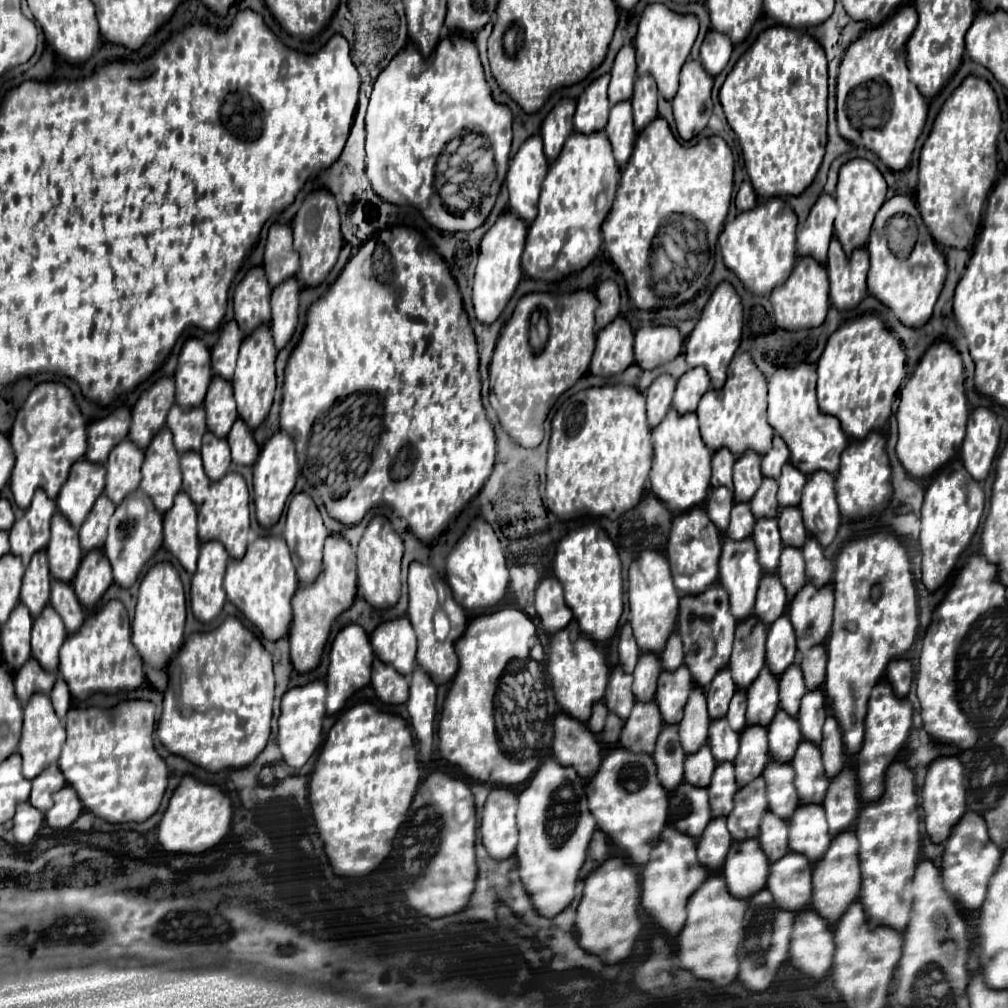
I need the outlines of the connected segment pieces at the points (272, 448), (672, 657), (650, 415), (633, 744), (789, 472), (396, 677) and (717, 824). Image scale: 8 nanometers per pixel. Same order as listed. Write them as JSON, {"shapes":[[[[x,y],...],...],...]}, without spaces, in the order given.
{"shapes":[[[[279,431],[265,443],[263,451],[259,453],[259,457],[253,465],[255,513],[257,513],[257,521],[261,527],[273,527],[279,521],[283,507],[297,483],[297,475],[299,475],[299,463],[297,463],[297,455],[295,455],[295,441],[291,437],[287,437],[287,433]]],[[[677,633],[671,635],[671,641],[667,641],[665,651],[661,653],[661,667],[665,671],[677,671],[683,665],[683,645]]],[[[661,375],[653,381],[649,391],[645,393],[647,399],[647,421],[653,427],[657,427],[667,411],[671,409],[671,399],[675,391],[675,379],[671,375]]],[[[655,701],[635,703],[631,717],[623,725],[619,745],[631,753],[647,753],[653,755],[657,737],[663,729],[663,719]]],[[[787,463],[783,467],[783,473],[779,477],[779,491],[777,491],[777,501],[779,501],[781,509],[799,505],[805,481],[807,481],[807,477],[803,473],[799,473],[799,469],[795,469],[791,463]]],[[[375,659],[371,685],[375,695],[387,705],[403,705],[409,699],[409,677],[403,677],[391,669],[391,665],[383,665],[383,661]]],[[[717,817],[711,819],[711,825],[707,825],[707,833],[703,833],[703,837],[697,841],[697,857],[709,871],[721,871],[729,847],[731,835],[727,831],[725,817]]]]}

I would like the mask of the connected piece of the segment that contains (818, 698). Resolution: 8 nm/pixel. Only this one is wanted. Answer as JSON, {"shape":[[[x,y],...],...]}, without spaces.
{"shape":[[[809,691],[803,701],[801,701],[801,711],[799,711],[799,725],[805,741],[811,741],[815,745],[821,743],[823,739],[823,723],[827,717],[825,709],[825,695],[823,691]]]}

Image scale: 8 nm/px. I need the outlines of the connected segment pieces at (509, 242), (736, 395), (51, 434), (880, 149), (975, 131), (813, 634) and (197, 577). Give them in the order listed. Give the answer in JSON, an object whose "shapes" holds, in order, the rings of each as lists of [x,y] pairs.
{"shapes":[[[[503,213],[497,219],[497,223],[487,231],[487,235],[481,239],[475,267],[475,281],[473,281],[473,305],[479,323],[491,325],[493,321],[497,321],[505,305],[513,297],[523,275],[521,253],[525,247],[525,237],[527,237],[527,223],[519,219],[515,213]]],[[[735,353],[729,365],[725,387],[719,391],[711,389],[703,395],[703,399],[699,401],[697,419],[701,437],[713,453],[727,447],[733,455],[739,457],[745,451],[765,455],[771,449],[775,431],[767,423],[767,381],[751,361],[749,353]]],[[[41,383],[31,391],[25,405],[17,413],[9,441],[17,457],[11,475],[11,491],[15,503],[21,509],[27,509],[37,489],[43,489],[51,499],[59,495],[59,489],[63,481],[67,481],[67,473],[71,471],[73,463],[85,457],[87,423],[65,385]]],[[[911,5],[901,7],[883,25],[865,31],[855,43],[849,45],[837,77],[837,127],[841,137],[857,147],[865,147],[873,151],[893,171],[905,171],[909,167],[911,155],[915,151],[915,143],[923,133],[925,119],[927,119],[925,97],[911,83],[907,63],[905,63],[907,57],[905,43],[911,37],[915,25],[917,25],[917,11]]],[[[969,75],[941,107],[933,131],[921,149],[917,205],[929,233],[939,245],[965,249],[977,235],[983,205],[997,177],[999,131],[1001,113],[991,85],[985,79]]],[[[807,581],[807,585],[797,593],[797,597],[789,605],[789,621],[797,635],[799,659],[803,657],[803,653],[807,649],[825,643],[825,639],[829,637],[829,631],[831,631],[831,623],[833,623],[833,589],[831,589],[831,585],[827,585],[823,589],[815,589],[811,585],[811,581]]],[[[219,541],[201,543],[201,553],[199,553],[197,571],[195,571],[193,581],[191,581],[191,609],[193,609],[195,619],[201,621],[201,623],[213,621],[213,619],[221,613],[221,609],[223,609],[225,591],[221,589],[221,579],[223,579],[223,575],[225,575],[227,561],[229,561],[229,555],[227,555],[225,547],[223,547]]]]}

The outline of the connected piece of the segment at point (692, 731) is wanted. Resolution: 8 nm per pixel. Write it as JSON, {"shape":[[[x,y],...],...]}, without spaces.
{"shape":[[[693,689],[685,707],[685,717],[679,723],[679,739],[685,755],[697,753],[707,741],[709,729],[709,715],[707,715],[707,701],[703,689]]]}

